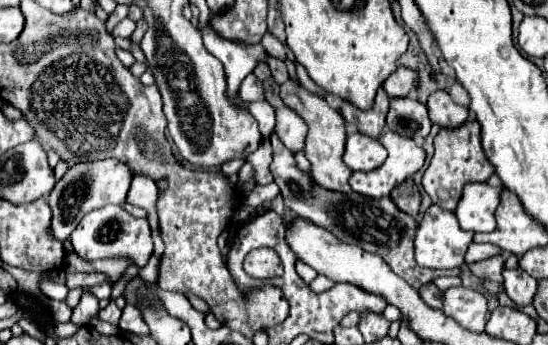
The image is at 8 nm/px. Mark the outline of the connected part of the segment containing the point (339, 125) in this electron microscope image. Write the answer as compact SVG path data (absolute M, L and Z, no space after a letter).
M291 79L281 85L281 93L279 95L281 95L283 103L287 107L291 107L295 113L299 113L303 117L303 121L307 123L307 127L309 127L307 141L305 141L305 157L311 163L313 183L317 183L319 187L329 189L329 191L351 193L351 187L349 187L351 169L341 159L347 138L346 122L343 121L343 117L335 109L331 109L325 99L321 99L321 97L305 91L301 87L301 83L295 83Z

